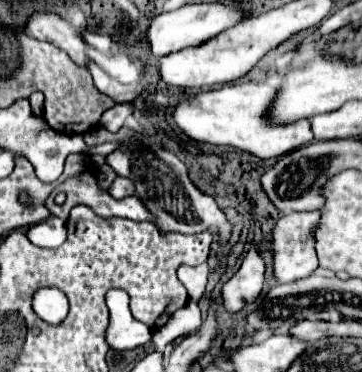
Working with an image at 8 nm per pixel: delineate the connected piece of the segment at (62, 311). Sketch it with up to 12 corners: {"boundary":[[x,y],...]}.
{"boundary":[[57,287],[33,293],[39,319],[59,325],[69,313],[67,295]]}

